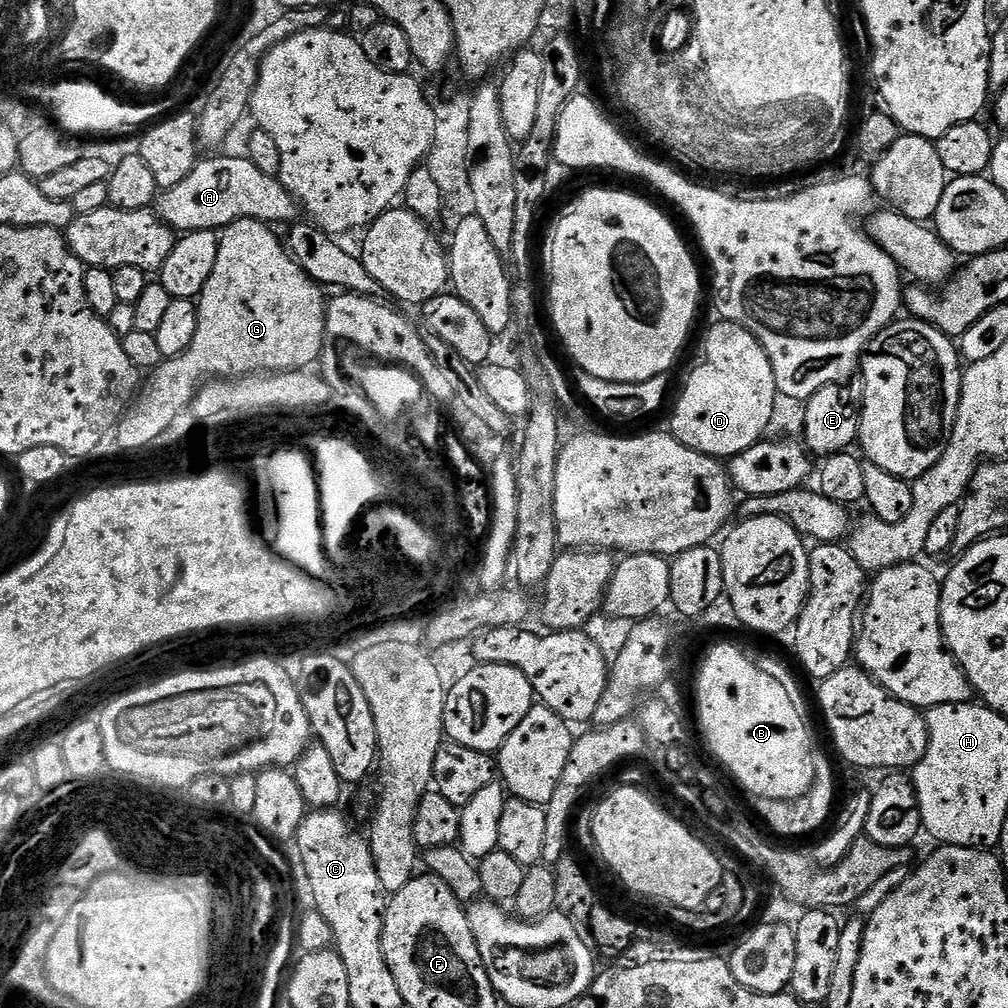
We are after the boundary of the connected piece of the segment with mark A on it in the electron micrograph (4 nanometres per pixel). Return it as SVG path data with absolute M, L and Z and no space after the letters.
M216 154L213 160L204 160L204 158L197 159L194 170L190 170L190 174L186 174L186 178L182 178L182 182L178 182L178 186L173 188L163 189L158 196L158 215L173 233L183 234L185 232L211 232L213 230L223 230L229 224L238 222L239 220L260 220L262 223L269 226L277 226L276 224L284 224L284 226L291 225L297 219L296 211L298 212L298 205L296 199L291 196L286 190L286 186L280 179L275 176L267 176L262 174L262 170L258 170L258 166L254 166L254 162L248 160L247 155L240 154L240 156L220 156L224 154Z

